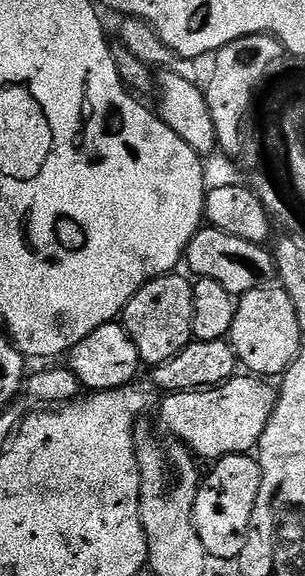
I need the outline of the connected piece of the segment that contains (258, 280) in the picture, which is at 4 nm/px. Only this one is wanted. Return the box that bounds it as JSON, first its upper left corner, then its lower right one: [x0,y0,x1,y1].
[186,226,277,298]

